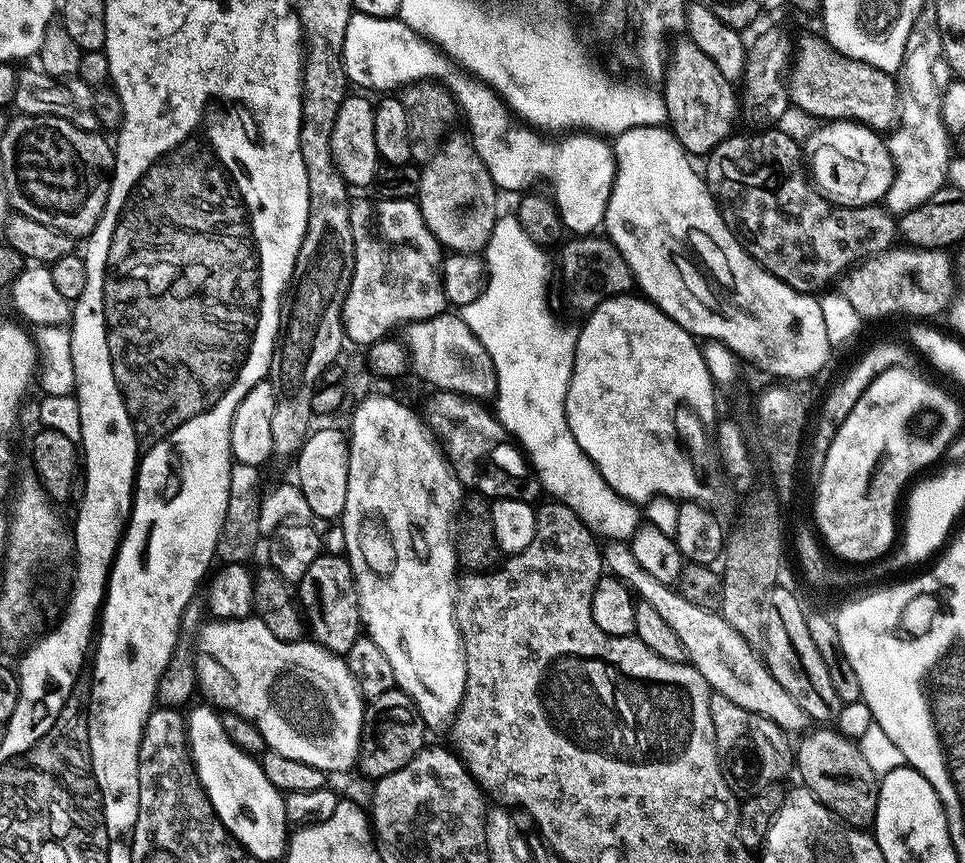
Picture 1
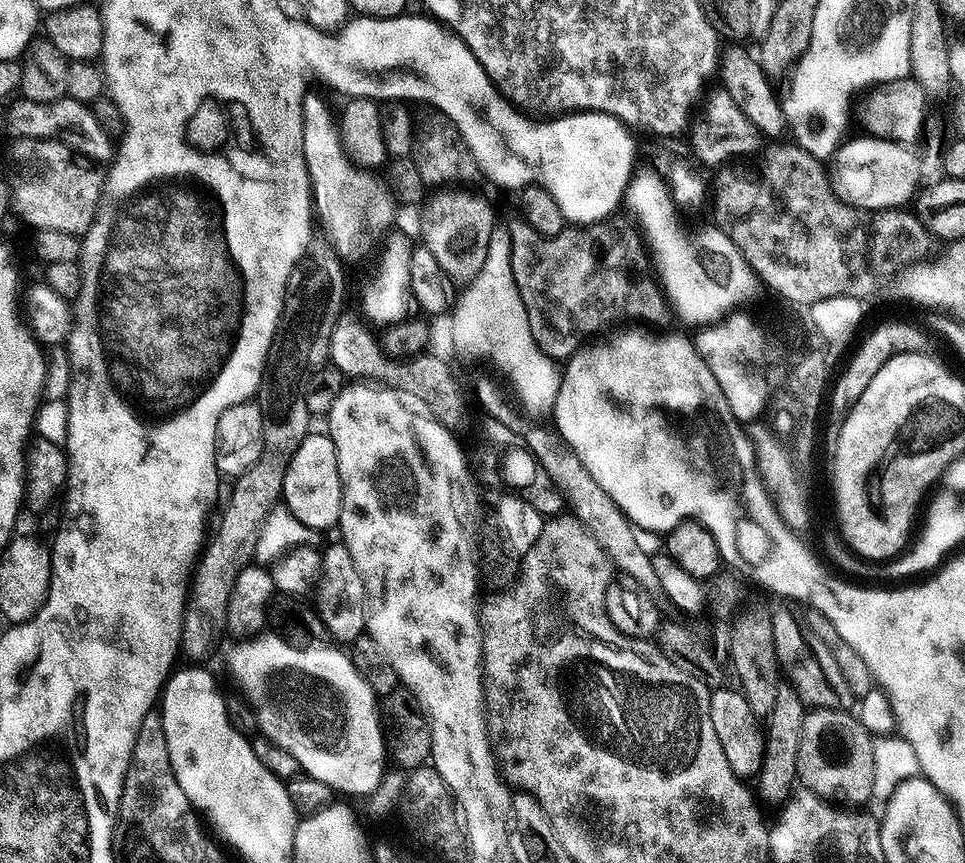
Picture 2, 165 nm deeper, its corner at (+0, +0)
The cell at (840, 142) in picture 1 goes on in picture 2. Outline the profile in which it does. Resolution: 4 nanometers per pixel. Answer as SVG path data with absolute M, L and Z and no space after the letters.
M860 134L857 140L845 139L840 149L831 157L830 179L832 188L855 208L879 210L905 207L917 195L916 183L921 183L917 153L911 147L879 140L877 136Z

